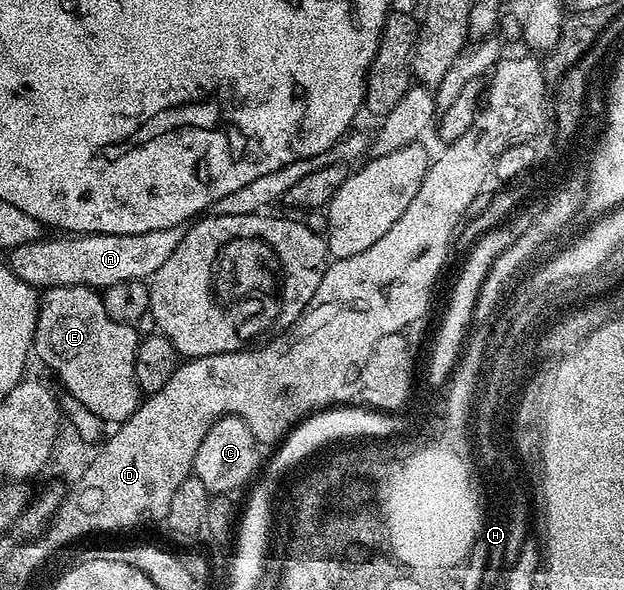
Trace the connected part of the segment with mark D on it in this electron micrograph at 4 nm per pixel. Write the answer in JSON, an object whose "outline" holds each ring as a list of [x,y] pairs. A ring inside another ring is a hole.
{"outline":[[[525,55],[516,56],[513,60],[504,58],[497,63],[487,81],[489,84],[486,84],[486,103],[477,112],[470,130],[447,145],[443,149],[445,152],[429,163],[426,178],[422,178],[422,184],[418,186],[410,206],[403,211],[402,218],[398,218],[398,222],[394,222],[394,226],[390,226],[390,230],[386,230],[374,246],[362,250],[362,254],[332,260],[324,269],[318,290],[314,290],[314,298],[310,298],[295,322],[273,335],[269,339],[273,340],[261,348],[249,346],[226,354],[185,359],[177,363],[174,374],[170,374],[162,390],[141,399],[138,410],[134,410],[134,414],[130,414],[130,418],[113,431],[116,433],[108,441],[105,439],[96,448],[100,449],[95,449],[81,476],[83,483],[80,483],[78,491],[72,492],[56,522],[48,524],[47,539],[36,547],[23,548],[19,562],[21,568],[36,564],[45,553],[50,553],[53,545],[63,548],[62,542],[77,536],[77,533],[91,536],[94,528],[119,531],[136,528],[139,524],[152,524],[155,520],[163,521],[170,510],[174,492],[184,479],[193,475],[192,463],[198,454],[198,446],[202,446],[202,438],[206,438],[210,426],[223,416],[236,416],[246,422],[246,426],[250,426],[250,434],[254,434],[261,445],[275,445],[313,412],[347,405],[351,401],[348,399],[357,395],[362,366],[366,366],[366,358],[370,358],[374,346],[378,346],[378,342],[387,335],[403,333],[407,324],[427,314],[436,279],[448,260],[452,231],[456,232],[461,227],[464,211],[479,198],[488,180],[493,179],[495,163],[505,145],[518,140],[526,141],[528,135],[539,131],[543,101],[539,71],[543,65],[535,55]]]}

